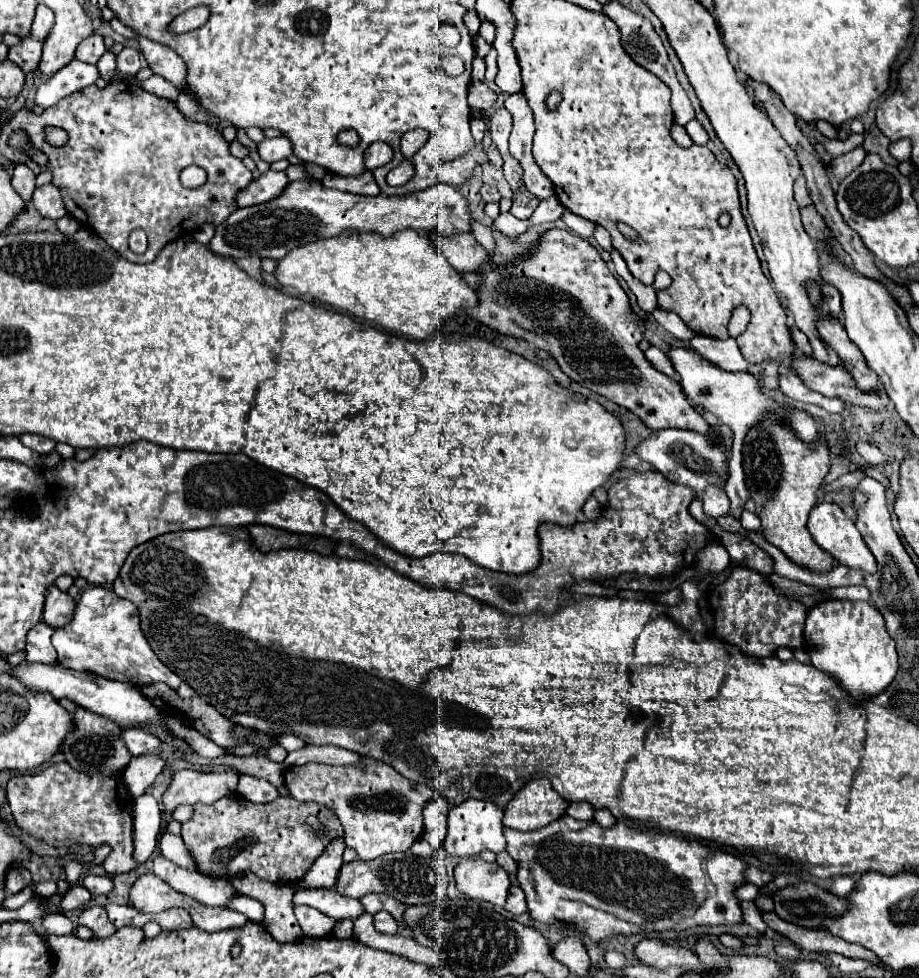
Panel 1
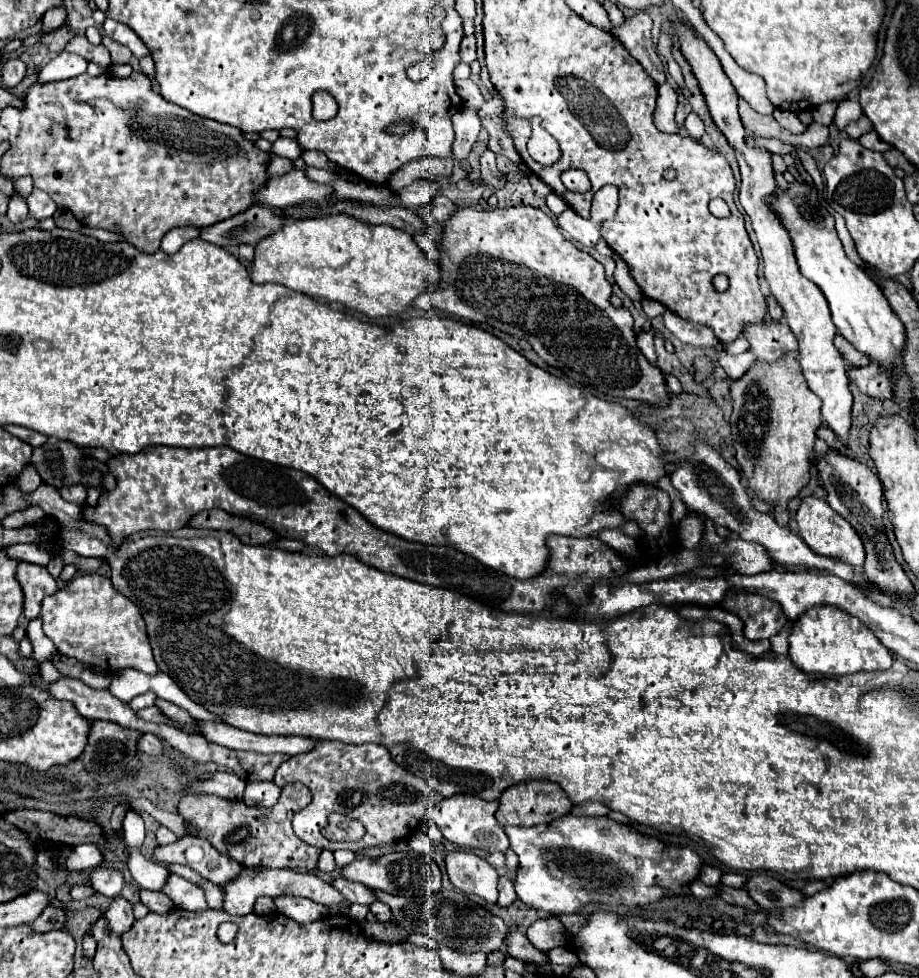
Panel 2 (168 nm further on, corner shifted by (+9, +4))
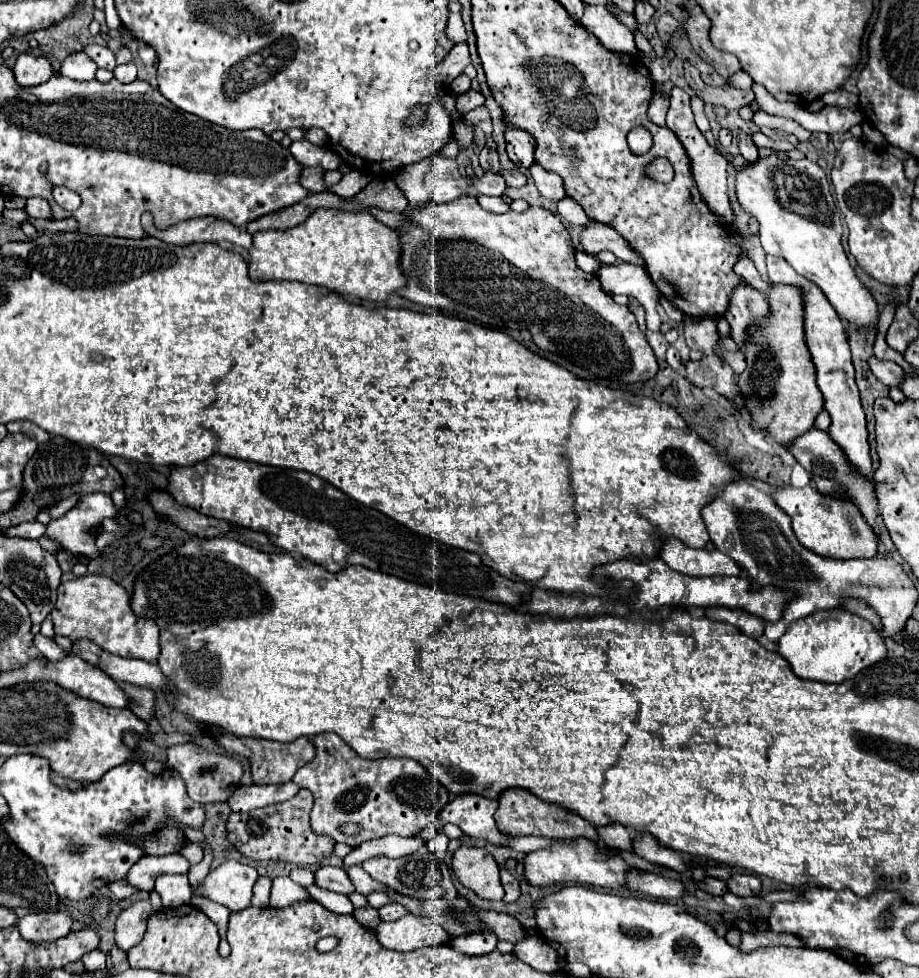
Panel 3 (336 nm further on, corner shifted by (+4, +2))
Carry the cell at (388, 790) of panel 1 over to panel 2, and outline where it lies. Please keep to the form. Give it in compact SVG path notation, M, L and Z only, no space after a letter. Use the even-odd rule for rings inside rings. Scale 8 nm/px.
M318 740L310 752L292 756L278 768L274 782L278 786L302 782L310 788L312 806L306 806L302 812L294 816L296 836L308 844L328 848L332 852L340 848L356 852L368 846L378 846L394 840L408 840L424 822L426 812L430 808L430 798L434 796L434 790L428 786L428 782L412 774L410 770L398 766L384 746L352 746L338 740ZM330 812L340 812L360 820L366 826L364 838L356 842L326 840L320 830L326 826L326 818Z

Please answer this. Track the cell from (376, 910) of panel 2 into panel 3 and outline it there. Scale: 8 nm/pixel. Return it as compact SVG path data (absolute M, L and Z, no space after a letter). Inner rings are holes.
M389 902L389 904L379 908L381 920L397 920L397 918L401 918L405 914L407 914L407 910L401 904L397 904L397 902Z

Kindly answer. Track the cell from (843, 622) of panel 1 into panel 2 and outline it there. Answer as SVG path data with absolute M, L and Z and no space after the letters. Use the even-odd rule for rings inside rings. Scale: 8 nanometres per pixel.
M814 606L804 612L788 636L788 656L796 668L806 674L844 676L860 670L886 670L892 666L892 654L882 642L858 620L836 610L836 606Z

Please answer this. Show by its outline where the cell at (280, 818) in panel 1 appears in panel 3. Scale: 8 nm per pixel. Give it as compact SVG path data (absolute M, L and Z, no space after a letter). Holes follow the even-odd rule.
M299 790L291 800L273 804L267 808L253 810L249 814L231 812L229 820L225 824L227 840L241 852L245 858L255 862L269 862L269 860L281 860L297 866L313 866L321 864L325 858L331 856L335 842L315 836L309 826L309 812L313 806L313 794L309 790Z

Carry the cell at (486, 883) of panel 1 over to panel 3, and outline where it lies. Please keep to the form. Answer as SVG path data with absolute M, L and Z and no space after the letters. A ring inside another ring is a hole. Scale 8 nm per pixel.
M459 846L453 854L453 874L469 890L485 900L503 900L499 866L493 856L475 846Z

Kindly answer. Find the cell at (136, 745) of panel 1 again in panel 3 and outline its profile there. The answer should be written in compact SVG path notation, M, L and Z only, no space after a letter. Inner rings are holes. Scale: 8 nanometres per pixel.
M175 744L167 748L167 768L179 772L181 780L185 780L189 798L205 804L205 802L225 802L239 786L239 778L243 774L243 766L231 758L231 756L223 756L223 754L213 754L207 752L195 744Z

